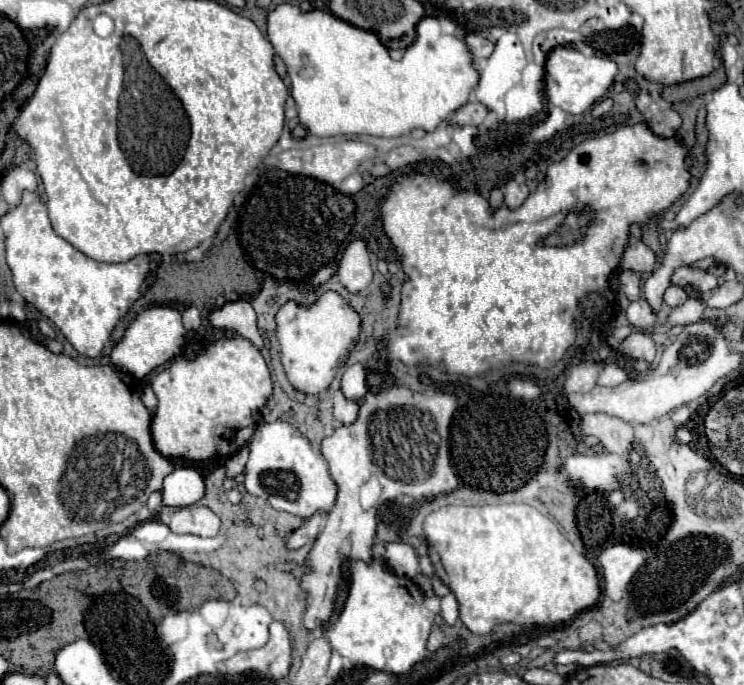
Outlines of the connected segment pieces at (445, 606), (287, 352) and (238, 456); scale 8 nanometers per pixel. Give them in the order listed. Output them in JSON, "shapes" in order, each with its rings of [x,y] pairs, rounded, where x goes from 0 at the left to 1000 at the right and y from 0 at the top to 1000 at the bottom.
{"shapes":[[[[608,866],[591,872],[591,901],[599,912],[610,912],[616,907],[616,877]]],[[[438,425],[414,451],[406,451],[398,442],[387,439],[374,454],[371,472],[374,472],[371,492],[374,492],[374,501],[376,501],[379,533],[382,533],[382,542],[384,542],[387,553],[401,571],[419,574],[419,577],[427,577],[430,571],[435,571],[449,550],[449,545],[444,545],[444,542],[427,545],[422,539],[422,512],[452,512],[446,518],[454,518],[454,521],[462,518],[462,524],[465,524],[470,509],[481,498],[481,483],[484,483],[481,457],[473,448],[468,448],[468,442],[449,425]]],[[[325,653],[320,661],[304,667],[304,673],[301,673],[304,696],[312,699],[312,696],[323,693],[323,691],[325,691],[325,679],[331,679],[331,653]]]]}

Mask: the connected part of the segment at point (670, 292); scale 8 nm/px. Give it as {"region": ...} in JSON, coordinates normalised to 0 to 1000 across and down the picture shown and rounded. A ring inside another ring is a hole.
{"region":[[[898,419],[892,428],[892,442],[898,442],[901,448],[911,448],[925,436],[925,431],[919,428],[917,419]]]}

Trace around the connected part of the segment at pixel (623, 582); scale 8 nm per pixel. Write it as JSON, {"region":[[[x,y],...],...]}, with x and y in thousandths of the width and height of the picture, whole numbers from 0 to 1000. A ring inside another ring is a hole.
{"region":[[[832,791],[815,799],[804,813],[812,845],[812,869],[833,877],[836,866],[843,860],[840,873],[845,874],[844,851],[849,848],[858,828],[867,820],[867,813],[866,801],[847,794]]]}

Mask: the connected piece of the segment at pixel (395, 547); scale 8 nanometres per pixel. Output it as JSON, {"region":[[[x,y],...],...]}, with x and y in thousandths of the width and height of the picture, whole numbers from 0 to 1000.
{"region":[[[522,793],[513,818],[538,842],[556,845],[565,836],[562,810],[546,793]]]}

